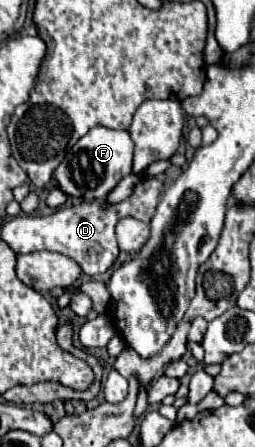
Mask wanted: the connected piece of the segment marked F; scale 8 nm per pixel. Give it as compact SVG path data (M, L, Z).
M95 126L85 134L57 166L55 178L59 188L67 196L79 196L83 200L103 200L107 194L133 170L133 140L125 130L109 130L105 126Z

